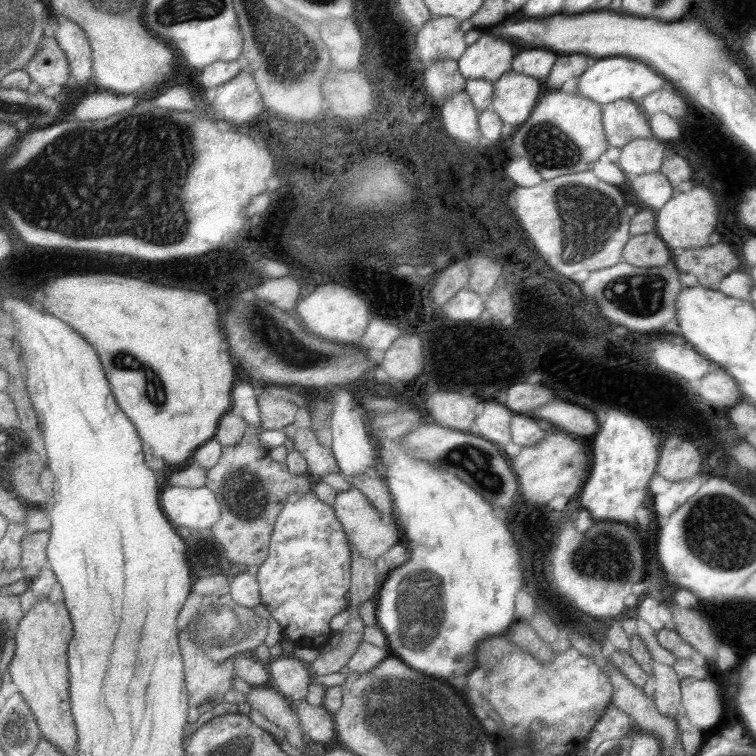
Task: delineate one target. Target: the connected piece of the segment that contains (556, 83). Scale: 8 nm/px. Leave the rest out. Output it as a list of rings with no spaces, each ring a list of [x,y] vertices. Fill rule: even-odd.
[[[559,54],[555,64],[551,66],[549,76],[543,78],[545,88],[547,90],[559,90],[565,80],[581,76],[591,64],[593,64],[593,58],[587,58],[583,54],[569,54],[569,56]]]

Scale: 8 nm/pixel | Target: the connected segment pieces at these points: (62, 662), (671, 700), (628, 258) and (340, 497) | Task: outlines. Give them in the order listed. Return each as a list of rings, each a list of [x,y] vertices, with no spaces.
[[[49,598],[35,600],[29,612],[21,618],[15,632],[15,656],[9,664],[9,676],[19,696],[29,706],[43,740],[51,742],[63,754],[69,754],[77,744],[77,728],[69,706],[69,666],[67,648],[73,638],[73,622],[63,602],[53,604]]]
[[[653,662],[651,666],[653,678],[655,678],[655,710],[657,714],[665,716],[665,718],[675,718],[677,710],[681,708],[681,686],[679,686],[679,678],[673,672],[673,668],[663,666]]]
[[[657,232],[633,236],[623,248],[623,262],[635,268],[659,268],[671,262],[669,258],[673,256],[675,254],[667,250],[667,246],[659,240]]]
[[[355,488],[347,490],[347,492],[341,492],[337,494],[335,498],[335,516],[337,520],[343,524],[343,530],[349,538],[349,542],[353,542],[353,548],[363,556],[363,558],[369,558],[369,560],[377,560],[379,556],[383,556],[393,544],[397,544],[397,536],[399,536],[399,526],[397,522],[391,518],[391,522],[383,522],[379,512],[369,504],[369,500]]]

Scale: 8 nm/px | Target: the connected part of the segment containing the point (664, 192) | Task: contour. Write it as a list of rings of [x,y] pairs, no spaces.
[[[659,172],[633,176],[631,184],[633,184],[633,192],[635,192],[637,200],[655,212],[659,212],[665,206],[665,202],[669,202],[673,198],[673,194],[677,194],[671,188],[671,184],[667,182],[667,178]]]

